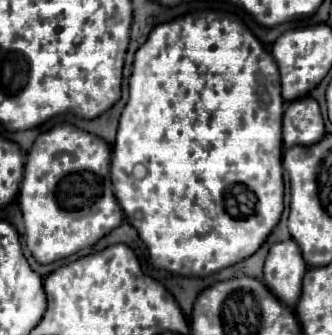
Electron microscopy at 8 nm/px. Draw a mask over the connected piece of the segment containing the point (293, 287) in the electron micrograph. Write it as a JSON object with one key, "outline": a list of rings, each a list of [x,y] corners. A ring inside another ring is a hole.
{"outline":[[[294,239],[274,243],[270,247],[264,263],[264,283],[290,309],[298,303],[304,273],[306,263]]]}

